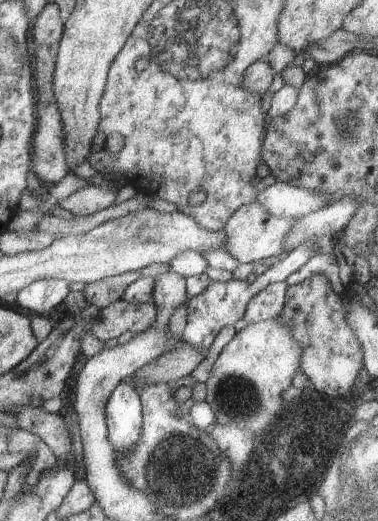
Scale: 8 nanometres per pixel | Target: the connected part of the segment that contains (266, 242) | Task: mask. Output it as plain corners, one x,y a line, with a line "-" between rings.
253,203
241,206
231,218
223,232
228,241
224,249
240,263
253,263
267,257
278,257
285,250
285,238
289,236
289,230
298,218
278,218
272,216
259,204

